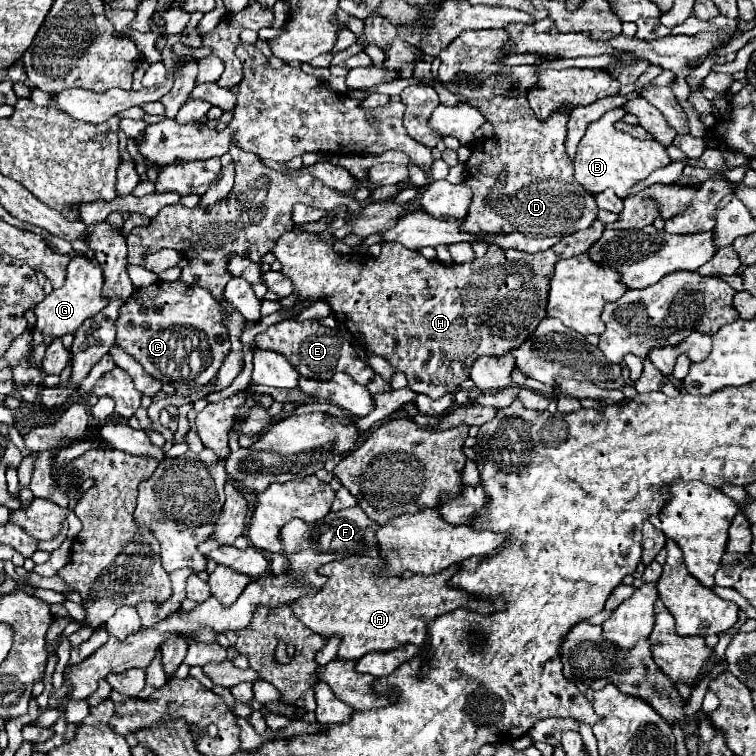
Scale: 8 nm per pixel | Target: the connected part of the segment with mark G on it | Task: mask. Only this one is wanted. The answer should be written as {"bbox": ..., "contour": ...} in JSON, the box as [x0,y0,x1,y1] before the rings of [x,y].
{"bbox":[35,258,107,338],"contour":[[[73,258],[67,266],[67,280],[65,286],[59,290],[53,290],[49,296],[43,298],[43,302],[39,302],[35,306],[35,316],[37,316],[37,328],[43,332],[43,336],[51,336],[51,338],[59,338],[65,334],[75,334],[77,328],[87,320],[93,318],[97,312],[101,312],[107,306],[107,298],[103,298],[101,290],[103,290],[103,270],[101,264],[97,264],[93,258]]]}

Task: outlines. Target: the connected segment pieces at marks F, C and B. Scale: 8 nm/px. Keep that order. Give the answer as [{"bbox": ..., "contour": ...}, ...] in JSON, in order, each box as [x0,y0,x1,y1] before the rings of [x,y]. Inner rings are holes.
[{"bbox":[281,506,377,588],"contour":[[[359,506],[341,510],[341,512],[329,512],[325,518],[311,524],[305,524],[299,518],[291,520],[281,530],[285,556],[291,562],[291,576],[297,576],[321,588],[327,582],[327,578],[319,574],[319,568],[323,564],[339,560],[341,556],[349,556],[349,554],[363,554],[363,556],[377,558],[377,538],[373,536],[373,532],[377,532],[377,522],[369,520],[367,514]]]},{"bbox":[115,280,229,386],"contour":[[[183,280],[175,282],[155,282],[147,288],[137,288],[133,296],[121,306],[119,316],[115,320],[117,338],[115,344],[133,356],[149,376],[161,380],[163,384],[189,384],[189,386],[205,386],[215,380],[225,356],[229,354],[229,332],[223,324],[225,312],[221,302],[213,298],[213,294],[205,288],[191,286]]]},{"bbox":[573,120,671,200],"contour":[[[595,120],[587,126],[587,132],[579,142],[577,156],[575,156],[575,162],[573,162],[575,180],[591,196],[601,194],[605,188],[613,188],[615,194],[621,200],[625,200],[629,196],[629,190],[637,182],[645,180],[653,170],[671,164],[667,148],[657,144],[655,140],[637,140],[637,138],[617,130],[615,122],[611,122],[611,120],[603,120],[601,124],[597,124],[597,122],[599,120]],[[617,154],[621,154],[621,156],[617,156]]]}]

